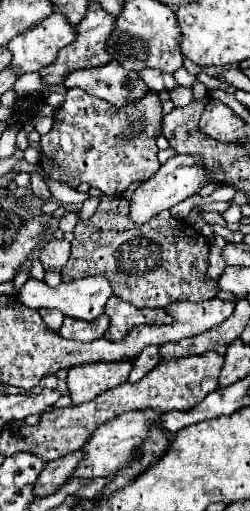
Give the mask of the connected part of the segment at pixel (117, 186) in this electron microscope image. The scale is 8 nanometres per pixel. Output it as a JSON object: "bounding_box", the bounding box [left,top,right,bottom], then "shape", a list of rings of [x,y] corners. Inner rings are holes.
{"bounding_box":[40,88,162,196],"shape":[[[70,88],[66,92],[64,104],[58,108],[54,116],[52,130],[40,138],[40,164],[44,166],[46,160],[48,174],[54,180],[64,182],[72,188],[76,188],[80,182],[88,182],[92,188],[98,188],[106,196],[122,196],[132,182],[148,180],[160,168],[160,162],[156,158],[158,154],[156,136],[162,134],[160,122],[162,106],[158,94],[154,92],[146,94],[136,106],[116,108],[104,100],[88,100],[88,94],[80,88]]]}

